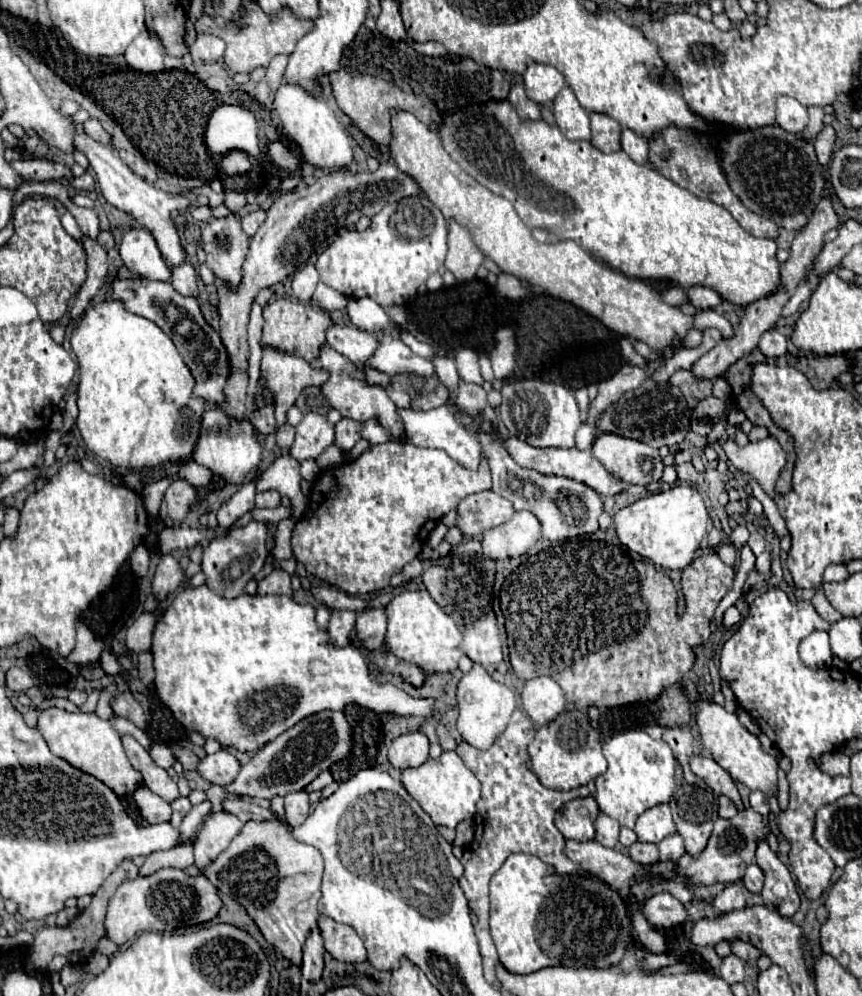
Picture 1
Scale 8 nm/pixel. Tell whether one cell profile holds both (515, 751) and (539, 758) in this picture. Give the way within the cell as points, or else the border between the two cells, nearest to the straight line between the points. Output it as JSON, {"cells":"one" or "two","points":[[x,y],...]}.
{"cells":"two","points":[[537,727],[534,740],[528,745],[529,768],[531,768],[532,773],[536,775],[538,781],[544,787],[562,791]]}

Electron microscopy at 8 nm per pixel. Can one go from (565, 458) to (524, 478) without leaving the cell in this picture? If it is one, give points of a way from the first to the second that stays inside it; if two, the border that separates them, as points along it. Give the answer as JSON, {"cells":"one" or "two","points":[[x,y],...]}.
{"cells":"two","points":[[502,446],[506,448],[510,457],[520,467],[533,469],[542,475],[557,475],[574,479],[574,481],[585,483],[588,487],[592,488]]}

